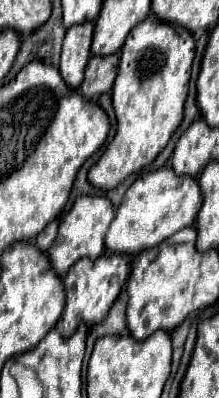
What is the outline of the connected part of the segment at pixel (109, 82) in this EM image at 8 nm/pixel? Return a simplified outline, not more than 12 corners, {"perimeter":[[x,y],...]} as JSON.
{"perimeter":[[120,55],[90,57],[84,97],[108,93],[118,75]]}

